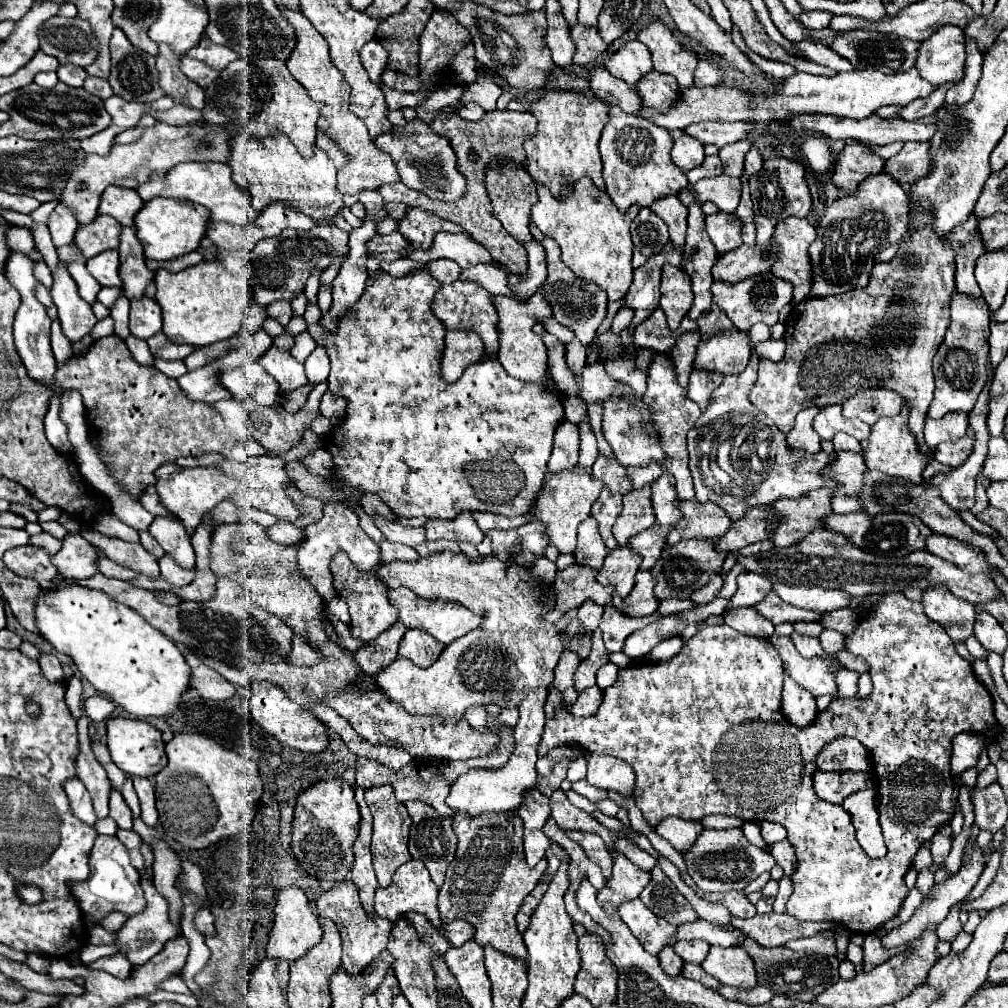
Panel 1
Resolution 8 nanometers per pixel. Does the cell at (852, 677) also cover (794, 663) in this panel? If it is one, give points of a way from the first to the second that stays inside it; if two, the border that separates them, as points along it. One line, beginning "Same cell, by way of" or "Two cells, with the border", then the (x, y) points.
Two cells, with the border (834, 666), (833, 679), (835, 680), (837, 688), (835, 697)

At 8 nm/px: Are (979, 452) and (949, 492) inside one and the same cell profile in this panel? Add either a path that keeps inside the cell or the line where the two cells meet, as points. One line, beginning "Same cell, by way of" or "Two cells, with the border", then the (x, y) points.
Same cell, by way of (963, 472)

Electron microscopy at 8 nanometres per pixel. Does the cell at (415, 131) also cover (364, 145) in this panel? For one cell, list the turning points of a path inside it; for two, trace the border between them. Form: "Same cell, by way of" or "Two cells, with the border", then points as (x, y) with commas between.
Two cells, with the border (375, 139), (376, 146), (380, 148), (380, 150), (387, 152), (392, 157), (394, 164), (396, 164), (398, 174), (400, 175), (400, 181)

